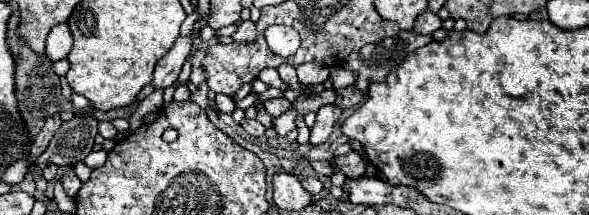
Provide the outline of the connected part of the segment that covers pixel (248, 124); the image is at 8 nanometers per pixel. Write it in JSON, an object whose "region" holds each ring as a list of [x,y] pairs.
{"region":[[[250,119],[240,121],[240,125],[242,125],[242,129],[244,129],[248,135],[252,135],[252,137],[260,137],[260,135],[264,135],[264,131],[266,131],[266,127],[264,127],[262,123],[250,121]]]}

